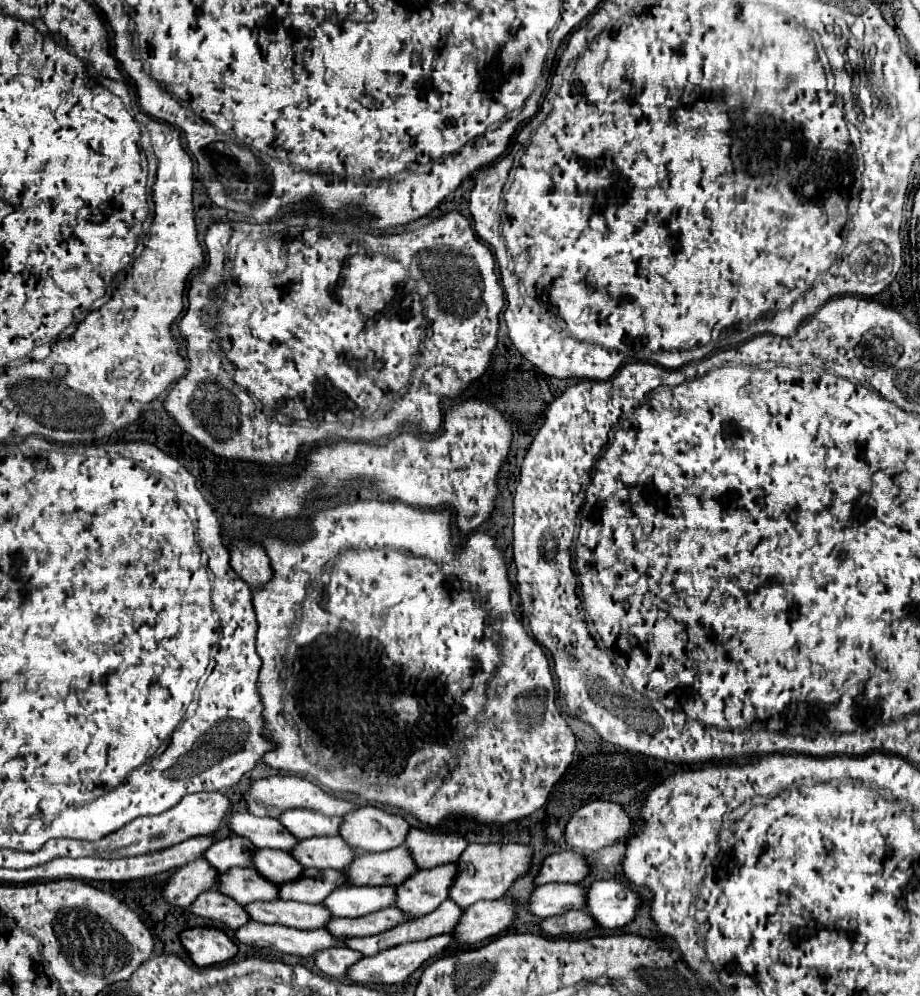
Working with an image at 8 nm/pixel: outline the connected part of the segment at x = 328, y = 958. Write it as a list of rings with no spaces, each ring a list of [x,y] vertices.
[[[331,946],[327,950],[315,952],[313,956],[315,956],[315,966],[323,974],[337,978],[337,980],[341,980],[345,976],[345,972],[351,964],[355,964],[359,958],[363,958],[359,952],[349,950],[347,946]]]

